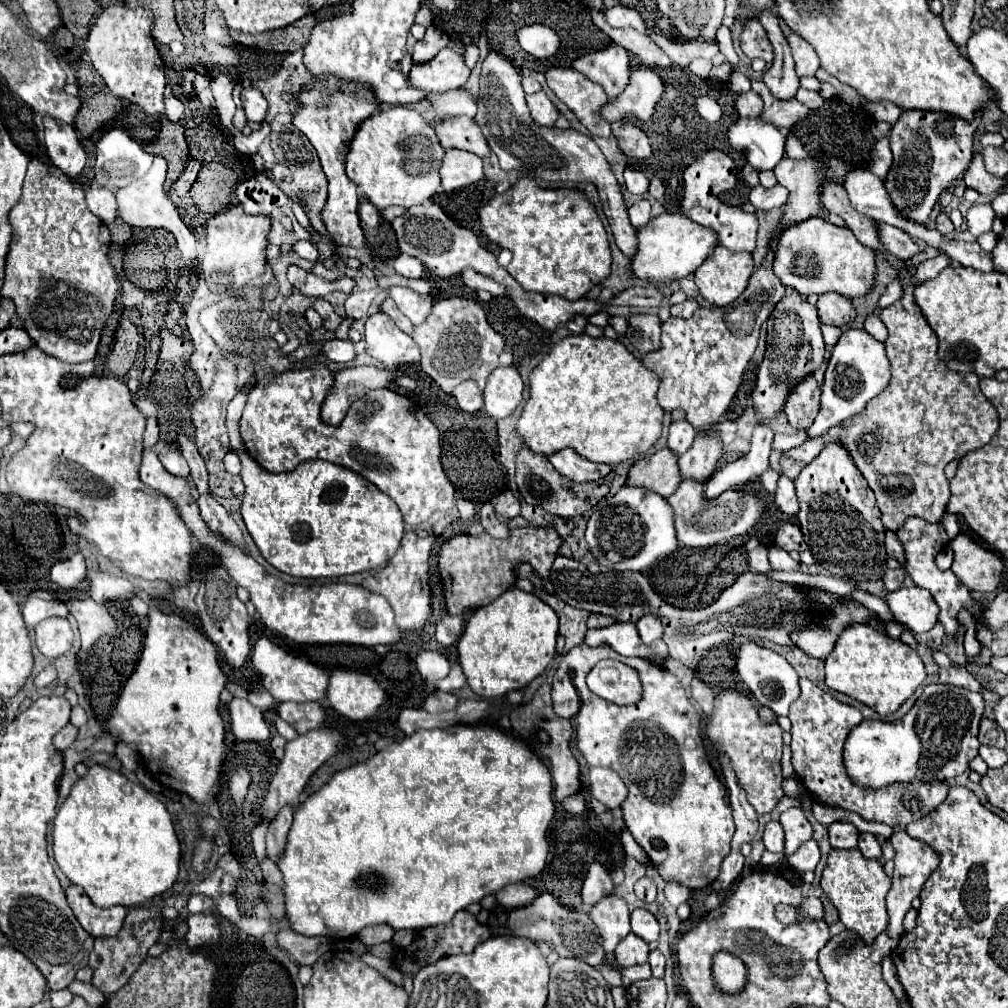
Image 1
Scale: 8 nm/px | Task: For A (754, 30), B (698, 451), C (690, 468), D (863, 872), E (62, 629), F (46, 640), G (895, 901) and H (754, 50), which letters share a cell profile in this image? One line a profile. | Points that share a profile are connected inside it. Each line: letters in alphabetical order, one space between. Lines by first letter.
A H
B C
D
E F
G

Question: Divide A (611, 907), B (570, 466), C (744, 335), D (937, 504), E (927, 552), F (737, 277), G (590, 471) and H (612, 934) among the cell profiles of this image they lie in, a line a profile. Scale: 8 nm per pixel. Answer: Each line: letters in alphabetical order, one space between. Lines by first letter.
A H
B G
C
D
E
F

